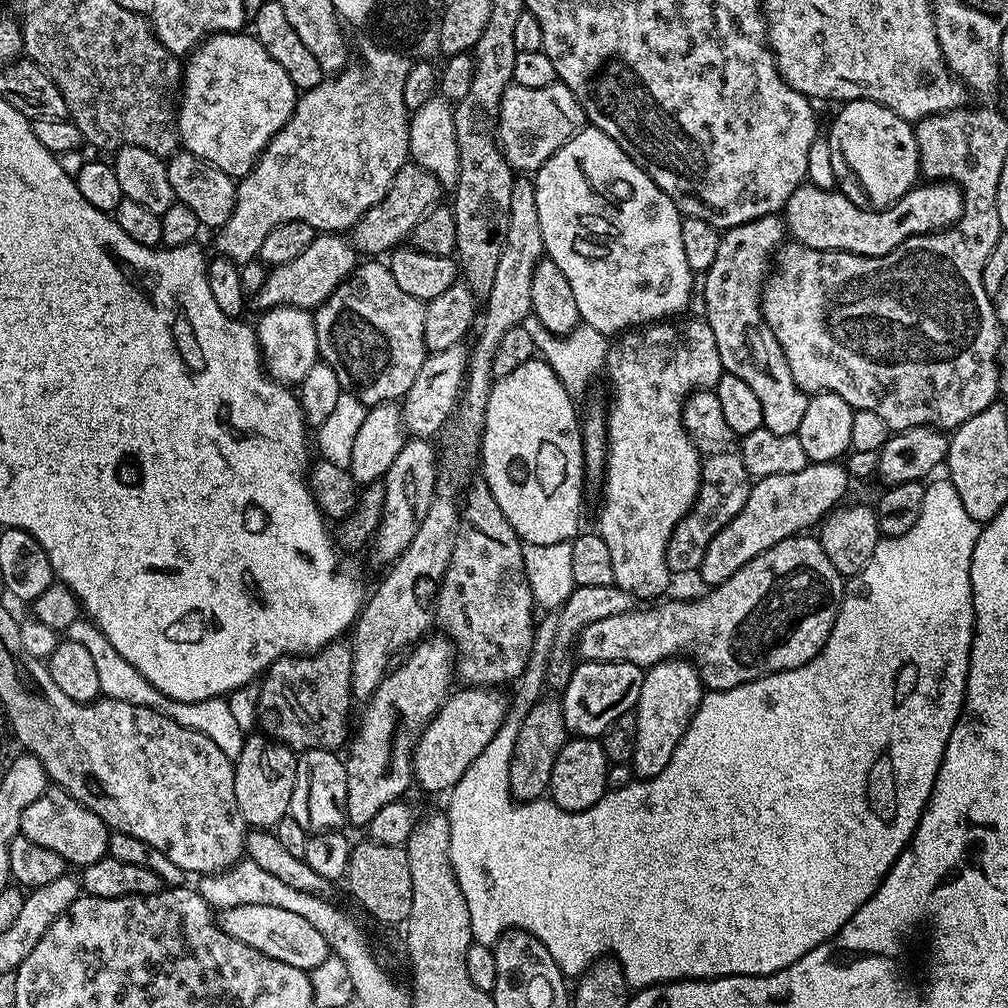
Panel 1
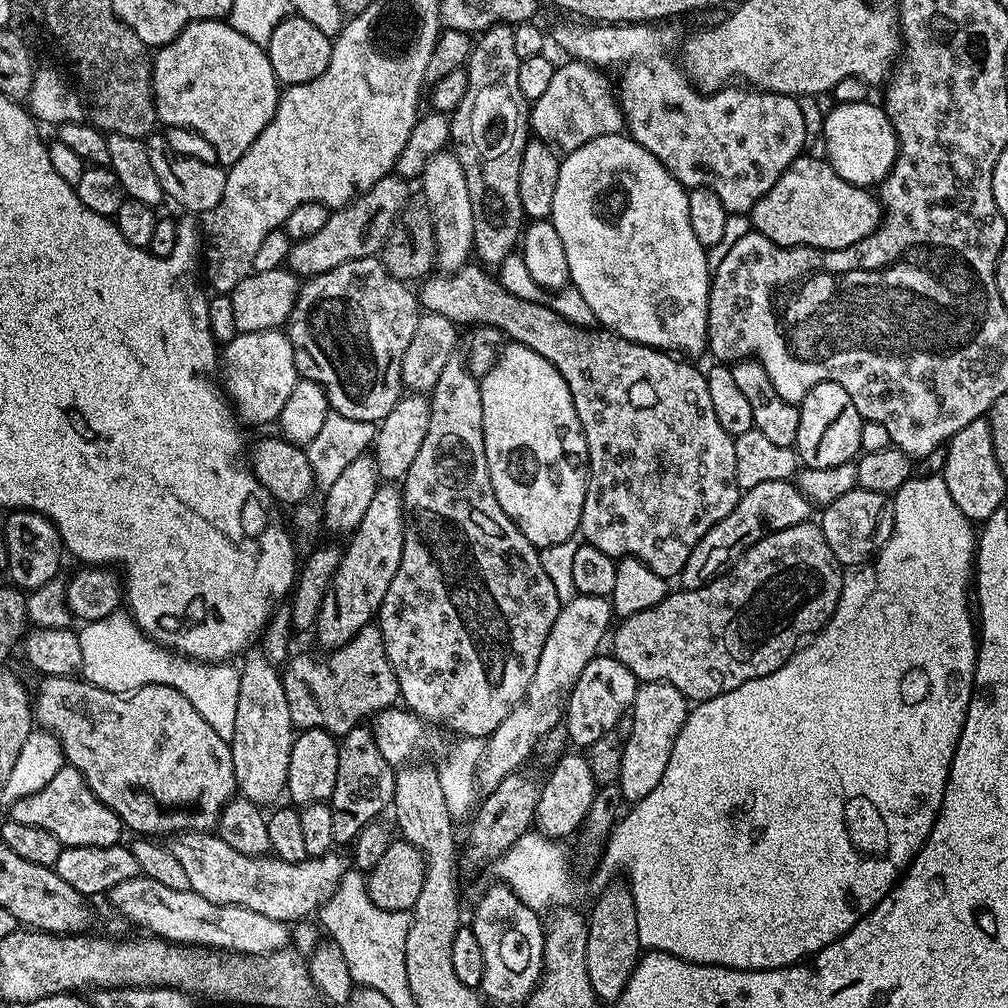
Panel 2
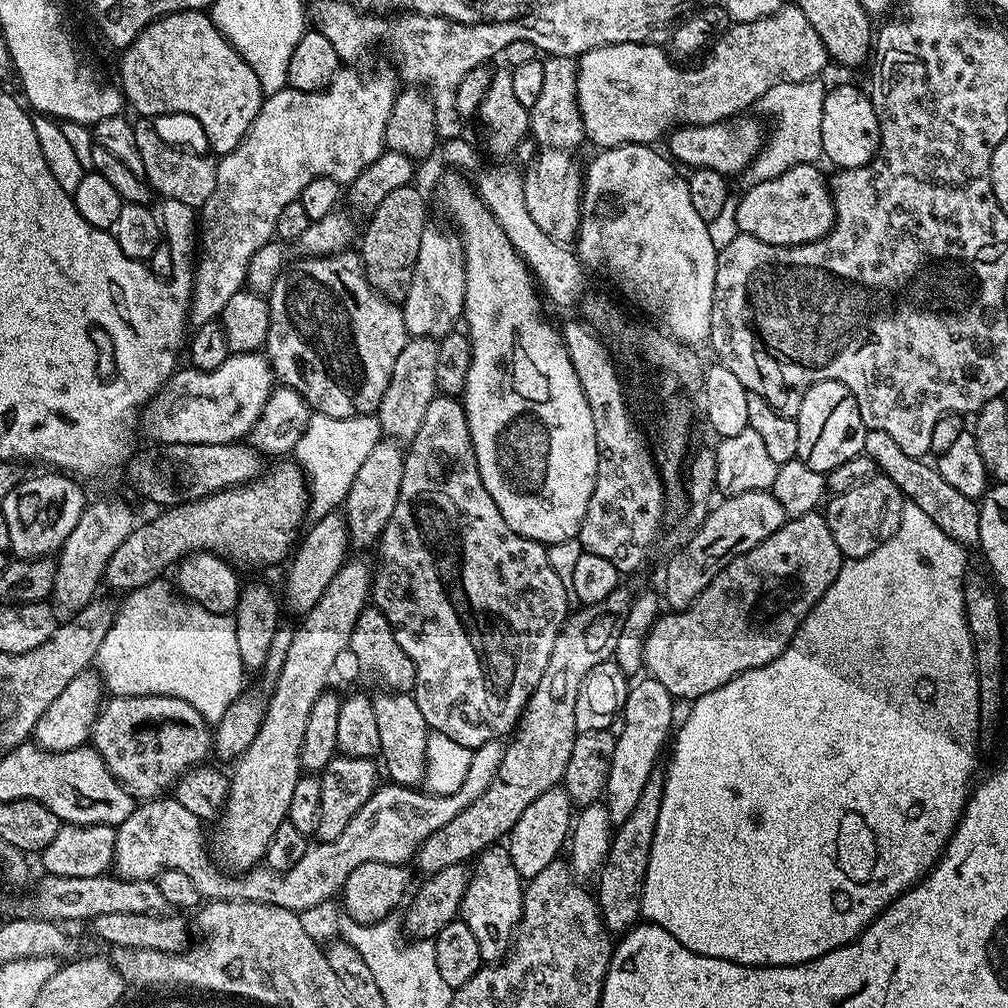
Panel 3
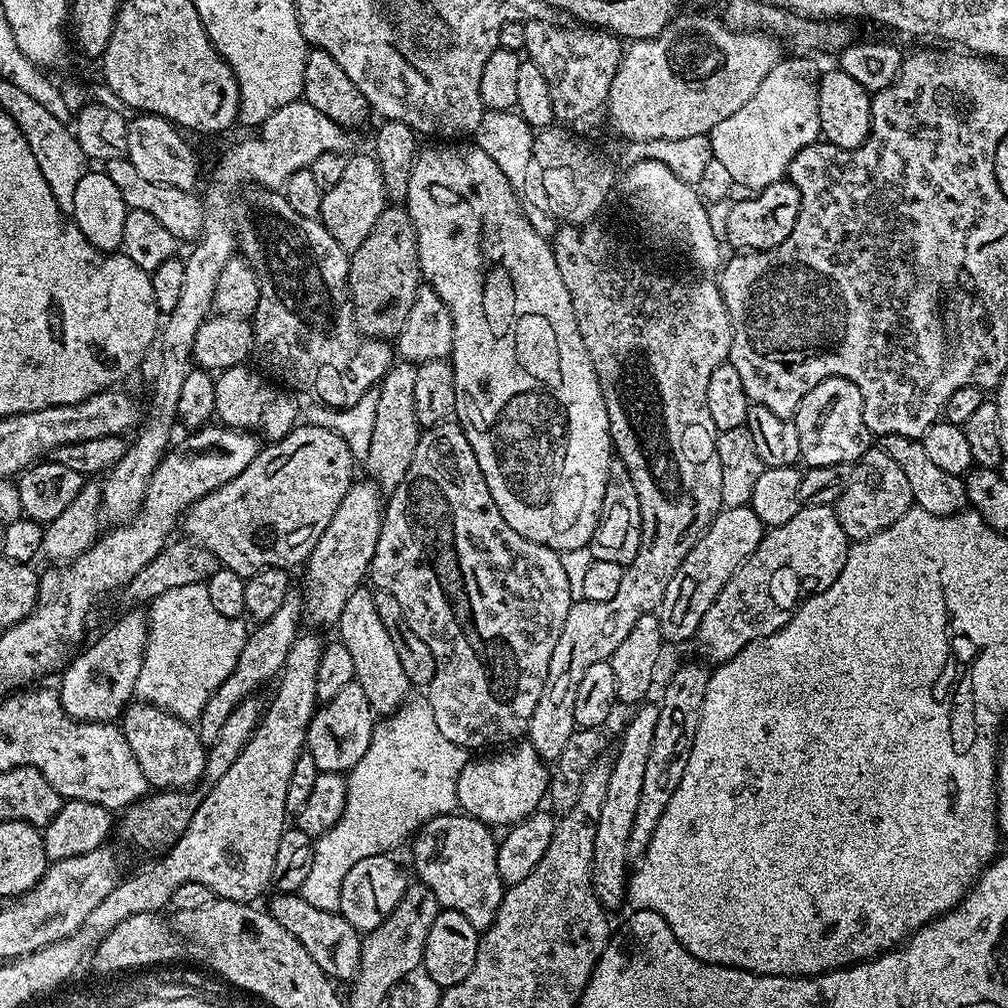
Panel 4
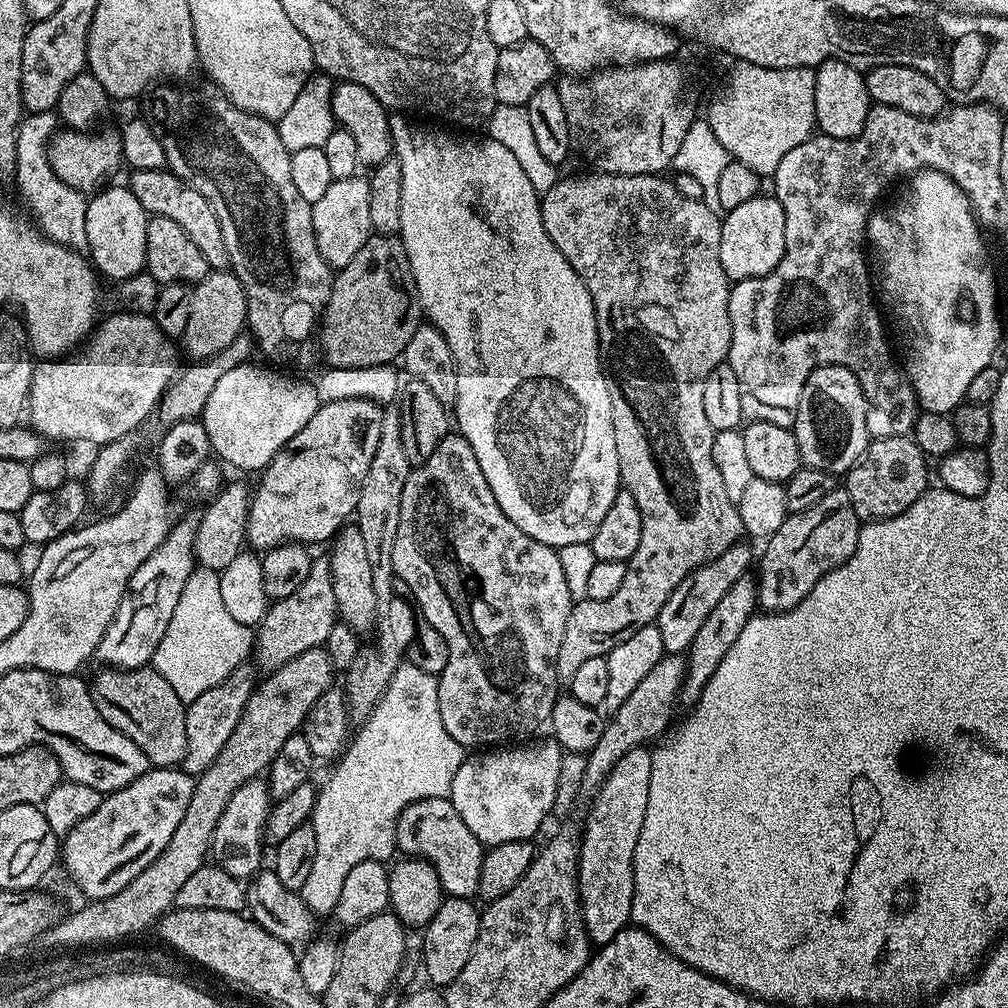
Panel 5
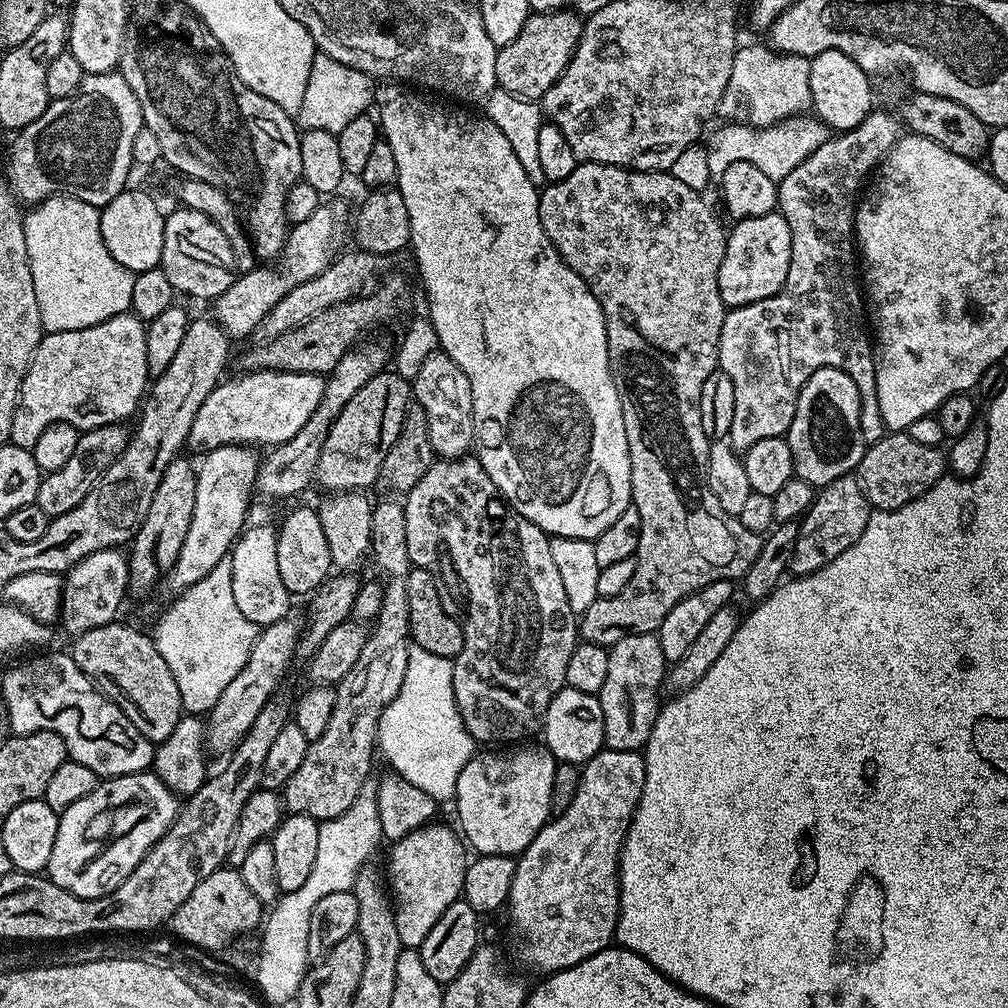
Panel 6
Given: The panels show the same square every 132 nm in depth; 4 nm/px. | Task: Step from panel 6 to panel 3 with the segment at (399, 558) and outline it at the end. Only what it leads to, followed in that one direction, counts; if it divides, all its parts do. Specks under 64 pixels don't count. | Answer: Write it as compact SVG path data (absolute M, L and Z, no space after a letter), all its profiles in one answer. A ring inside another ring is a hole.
M414 336L402 346L398 362L394 362L394 374L390 374L390 386L382 394L380 406L374 415L380 420L380 430L385 437L397 442L410 442L418 434L426 418L426 409L438 394L438 343L431 336Z

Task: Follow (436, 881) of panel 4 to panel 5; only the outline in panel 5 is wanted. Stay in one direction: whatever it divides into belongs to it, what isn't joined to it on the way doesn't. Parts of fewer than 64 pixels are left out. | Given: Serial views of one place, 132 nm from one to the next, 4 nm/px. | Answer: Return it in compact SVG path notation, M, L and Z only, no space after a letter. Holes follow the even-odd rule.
M439 796L406 806L396 823L396 847L405 857L424 860L432 866L448 896L472 898L477 895L486 848L470 834L470 826L462 822L451 799Z

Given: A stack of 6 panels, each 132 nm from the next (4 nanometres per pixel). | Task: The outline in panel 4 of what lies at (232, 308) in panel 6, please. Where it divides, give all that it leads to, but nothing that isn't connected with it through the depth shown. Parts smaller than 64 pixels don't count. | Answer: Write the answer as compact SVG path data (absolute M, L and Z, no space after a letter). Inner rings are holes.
M371 154L348 156L345 173L337 186L327 189L322 196L319 219L342 248L351 252L366 240L387 205L385 183L382 182L381 168Z

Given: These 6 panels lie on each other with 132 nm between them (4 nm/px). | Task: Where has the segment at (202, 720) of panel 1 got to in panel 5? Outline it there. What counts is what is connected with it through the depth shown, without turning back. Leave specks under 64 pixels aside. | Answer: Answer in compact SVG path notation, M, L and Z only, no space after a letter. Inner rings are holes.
M197 567L186 582L186 590L182 590L182 598L170 618L170 626L166 626L166 634L162 642L158 642L158 650L152 656L151 667L156 669L170 686L174 686L174 694L185 702L198 698L198 694L206 694L210 686L218 686L233 672L239 664L249 659L254 648L254 632L249 625L237 622L222 603L222 586L220 573L209 568Z

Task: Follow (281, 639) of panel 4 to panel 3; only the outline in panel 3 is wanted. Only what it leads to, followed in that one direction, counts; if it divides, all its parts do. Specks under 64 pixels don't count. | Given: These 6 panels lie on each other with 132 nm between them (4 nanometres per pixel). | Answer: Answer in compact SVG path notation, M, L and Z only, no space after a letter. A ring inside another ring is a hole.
M339 511L326 514L321 520L312 520L310 526L312 529L308 533L306 533L307 531L303 533L302 539L295 545L294 551L287 561L289 564L284 592L282 588L287 611L289 608L290 611L297 612L297 614L309 612L318 603L318 598L322 598L322 594L326 594L330 582L334 582L334 574L338 574L338 570L350 556L348 553L348 548L350 549L348 521Z

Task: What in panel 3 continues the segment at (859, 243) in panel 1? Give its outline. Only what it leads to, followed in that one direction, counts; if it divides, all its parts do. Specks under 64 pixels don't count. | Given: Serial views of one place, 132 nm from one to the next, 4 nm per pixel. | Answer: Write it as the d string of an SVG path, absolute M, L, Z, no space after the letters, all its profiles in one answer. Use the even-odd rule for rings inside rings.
M815 163L790 166L778 178L763 180L751 185L748 193L736 204L736 224L745 236L753 236L767 244L809 244L827 236L832 223L836 220L836 211L832 205L832 193L826 176L816 169Z

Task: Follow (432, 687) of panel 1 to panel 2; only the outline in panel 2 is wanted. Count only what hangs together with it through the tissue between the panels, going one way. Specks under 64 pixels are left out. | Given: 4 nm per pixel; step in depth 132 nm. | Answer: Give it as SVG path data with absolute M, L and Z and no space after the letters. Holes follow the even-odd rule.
M361 726L350 730L339 737L338 743L338 782L334 782L330 803L334 814L334 838L336 844L342 846L351 845L358 833L367 824L373 823L384 807L387 809L391 805L397 769L382 758L372 737L371 727Z

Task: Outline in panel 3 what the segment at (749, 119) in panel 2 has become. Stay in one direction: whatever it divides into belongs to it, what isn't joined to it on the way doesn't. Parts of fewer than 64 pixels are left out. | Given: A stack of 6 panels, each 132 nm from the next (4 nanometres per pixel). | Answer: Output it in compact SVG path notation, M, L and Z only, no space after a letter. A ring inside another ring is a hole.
M733 118L718 124L689 124L677 126L667 133L667 151L673 161L681 165L689 164L689 169L709 168L718 170L726 178L732 178L735 172L743 173L752 163L753 157L763 147L766 130L754 120Z

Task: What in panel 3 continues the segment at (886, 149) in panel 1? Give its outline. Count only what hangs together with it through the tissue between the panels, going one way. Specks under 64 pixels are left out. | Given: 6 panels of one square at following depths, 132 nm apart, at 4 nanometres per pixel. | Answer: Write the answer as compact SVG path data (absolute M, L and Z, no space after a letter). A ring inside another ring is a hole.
M852 84L829 87L824 94L822 106L822 156L836 164L837 169L866 166L876 157L880 149L880 123L876 108L867 91L855 88Z

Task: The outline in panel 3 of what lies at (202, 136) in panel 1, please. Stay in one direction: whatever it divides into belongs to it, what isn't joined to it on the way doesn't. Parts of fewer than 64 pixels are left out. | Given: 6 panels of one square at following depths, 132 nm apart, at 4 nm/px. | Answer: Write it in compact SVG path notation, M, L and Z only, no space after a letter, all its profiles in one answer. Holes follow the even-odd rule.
M189 10L186 12L172 12L169 16L163 16L152 21L150 26L143 28L138 34L138 38L134 38L134 42L129 48L123 49L120 60L120 80L124 99L133 108L134 111L140 112L141 117L156 118L152 116L189 116L192 120L197 120L204 127L204 136L208 139L208 144L213 148L211 151L216 154L223 154L234 150L242 142L244 135L248 133L248 127L254 122L254 118L258 114L260 105L264 103L266 93L260 89L258 82L258 74L254 74L254 70L250 70L250 66L242 58L242 54L238 54L238 50L232 43L226 39L220 31L214 26L211 15L204 10Z

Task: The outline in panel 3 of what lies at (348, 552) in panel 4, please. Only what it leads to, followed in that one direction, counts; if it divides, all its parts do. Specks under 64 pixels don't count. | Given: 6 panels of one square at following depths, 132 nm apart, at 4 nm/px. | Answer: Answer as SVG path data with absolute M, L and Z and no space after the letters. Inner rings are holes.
M381 438L378 446L370 450L366 462L362 462L342 505L342 515L348 521L348 538L355 547L356 544L360 548L368 548L371 544L373 547L384 532L386 522L390 522L390 514L394 514L394 506L398 506L405 455L405 449L397 441Z

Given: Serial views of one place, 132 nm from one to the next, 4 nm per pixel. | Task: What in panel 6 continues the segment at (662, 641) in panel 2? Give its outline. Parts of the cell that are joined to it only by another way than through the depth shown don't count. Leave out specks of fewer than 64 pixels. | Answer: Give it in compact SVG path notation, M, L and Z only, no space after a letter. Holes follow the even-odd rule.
M849 474L830 482L816 493L816 500L810 510L799 521L798 538L794 542L794 552L790 572L793 577L808 576L812 572L822 570L842 550L854 546L858 538L862 538L862 530L866 530L870 505L862 490L859 479Z

